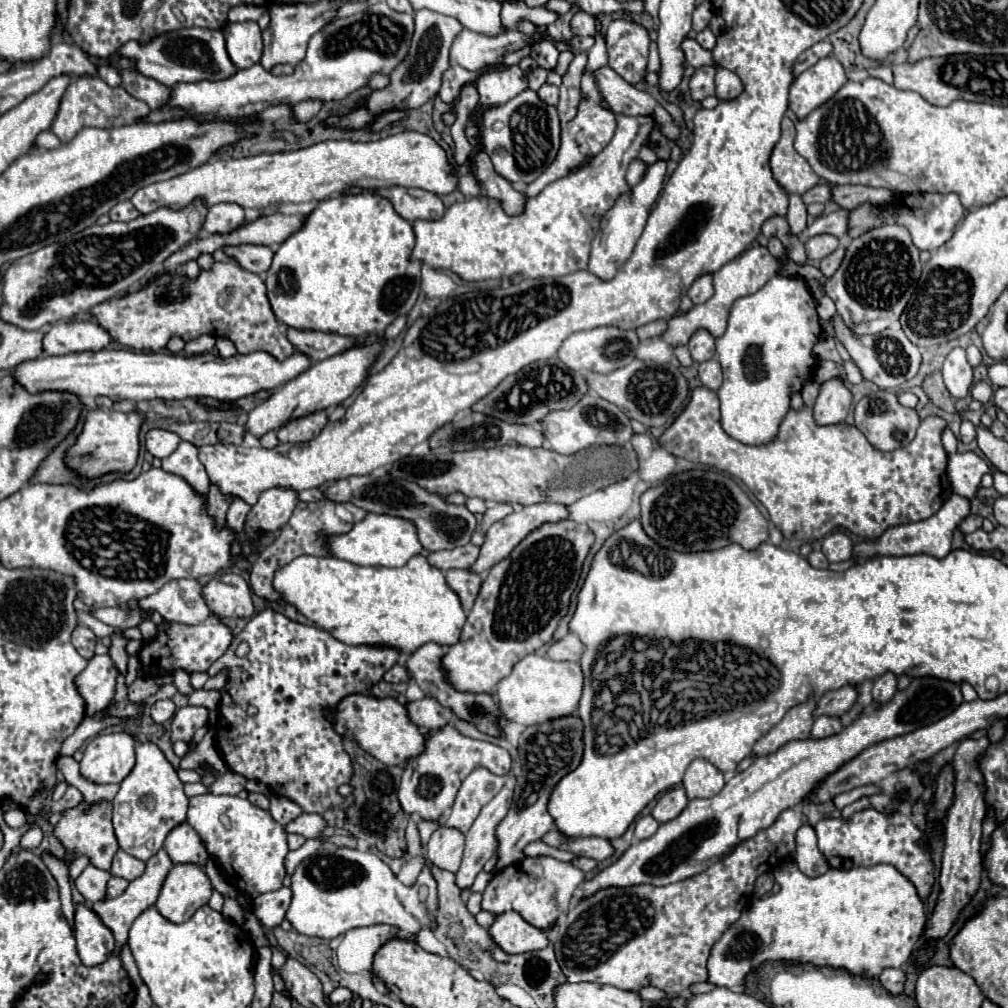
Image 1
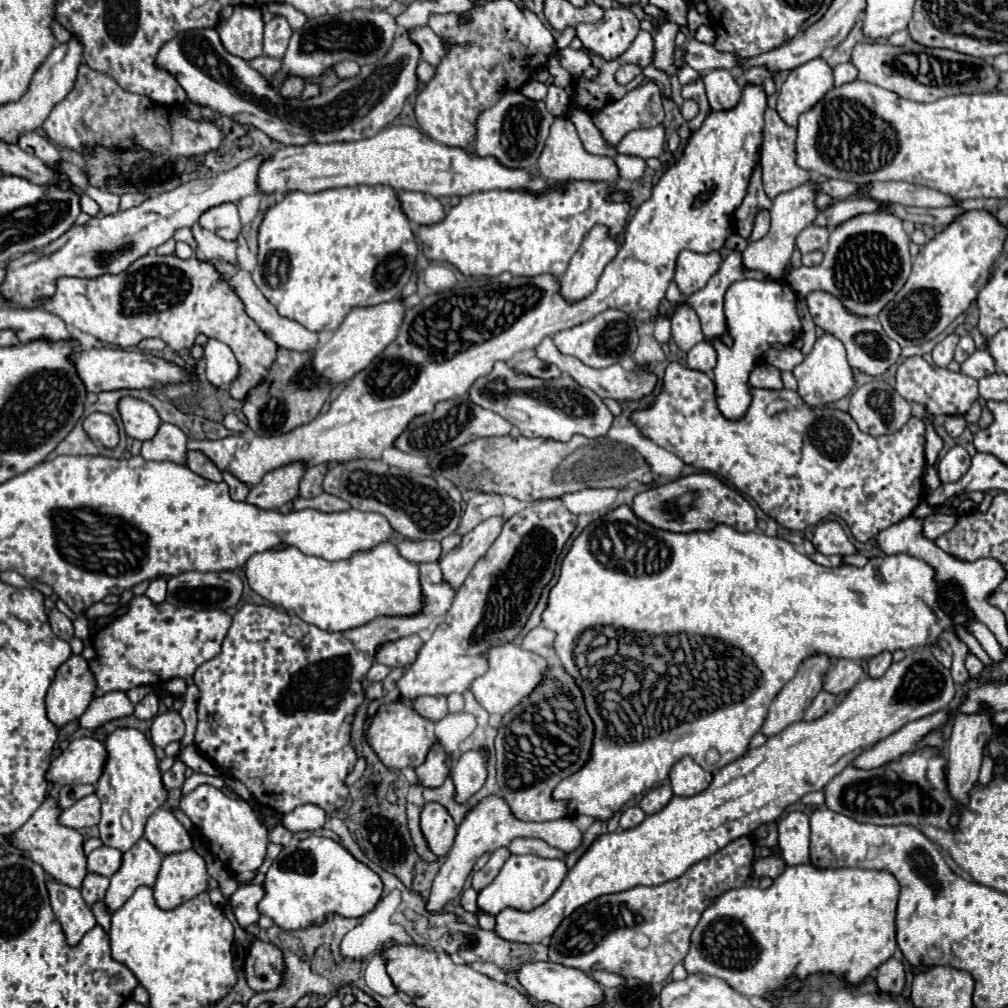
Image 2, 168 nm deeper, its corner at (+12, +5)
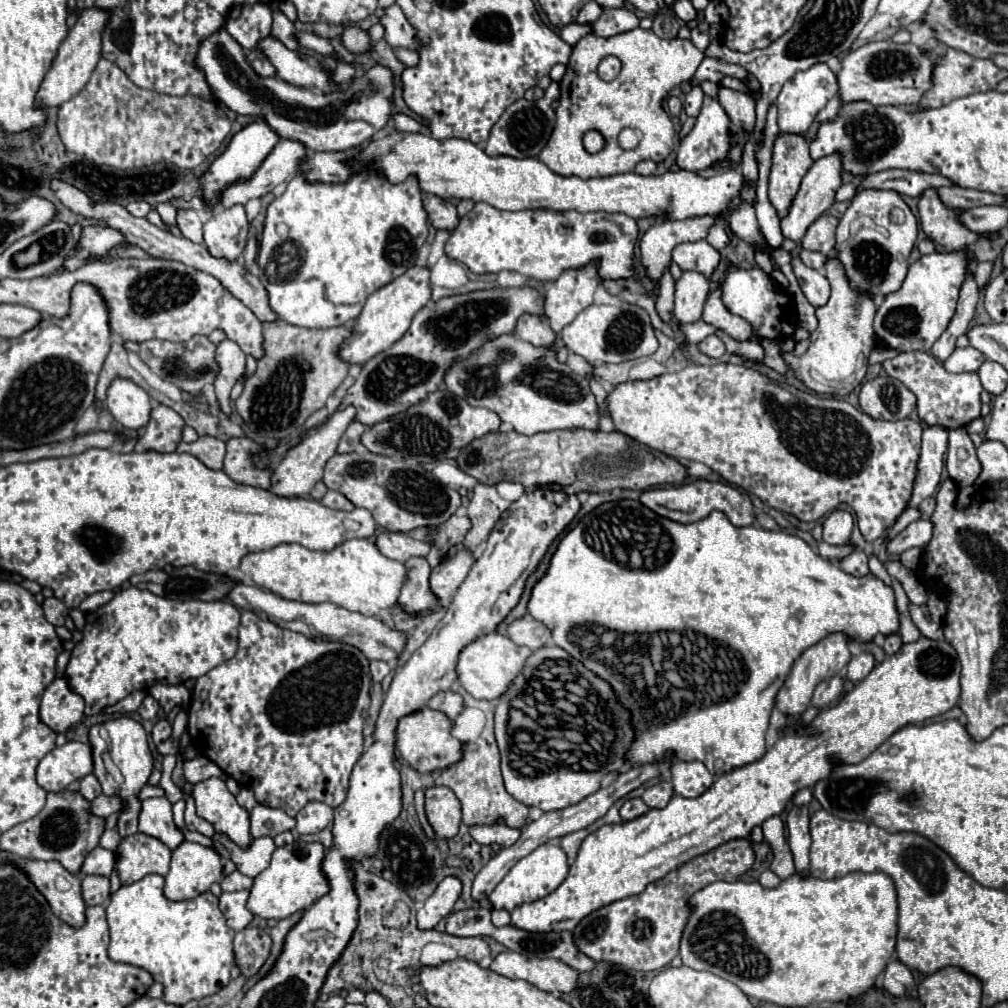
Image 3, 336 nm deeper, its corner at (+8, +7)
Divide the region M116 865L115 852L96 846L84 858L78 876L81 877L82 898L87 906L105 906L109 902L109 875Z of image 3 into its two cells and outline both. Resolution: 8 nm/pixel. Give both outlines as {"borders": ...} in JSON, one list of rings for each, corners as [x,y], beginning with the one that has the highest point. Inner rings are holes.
{"borders":[[[[96,846],[84,858],[84,862],[80,867],[78,876],[97,875],[109,877],[115,869],[116,855],[115,852],[104,849],[104,847]]],[[[85,875],[81,877],[82,898],[87,906],[105,906],[109,902],[111,886],[109,877]]]]}

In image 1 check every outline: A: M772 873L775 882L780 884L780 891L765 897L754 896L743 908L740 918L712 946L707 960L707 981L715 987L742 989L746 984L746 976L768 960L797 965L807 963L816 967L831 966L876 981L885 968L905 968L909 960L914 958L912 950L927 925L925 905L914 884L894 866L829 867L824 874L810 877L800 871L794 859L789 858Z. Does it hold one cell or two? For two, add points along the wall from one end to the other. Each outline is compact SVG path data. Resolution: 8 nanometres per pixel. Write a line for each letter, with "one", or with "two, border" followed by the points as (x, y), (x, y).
A: one

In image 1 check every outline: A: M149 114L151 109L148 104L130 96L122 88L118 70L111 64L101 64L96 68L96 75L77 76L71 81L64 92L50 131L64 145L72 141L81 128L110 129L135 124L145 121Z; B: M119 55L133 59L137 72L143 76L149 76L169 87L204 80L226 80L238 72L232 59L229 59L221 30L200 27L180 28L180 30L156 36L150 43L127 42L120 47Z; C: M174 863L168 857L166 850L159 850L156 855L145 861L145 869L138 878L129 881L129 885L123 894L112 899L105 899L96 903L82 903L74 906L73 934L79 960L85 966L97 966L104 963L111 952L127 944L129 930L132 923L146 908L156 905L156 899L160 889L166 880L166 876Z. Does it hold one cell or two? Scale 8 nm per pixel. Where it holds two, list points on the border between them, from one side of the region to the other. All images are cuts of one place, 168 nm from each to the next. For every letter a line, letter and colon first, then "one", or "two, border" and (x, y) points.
A: two, border (96, 75), (112, 86), (120, 85)
B: one
C: two, border (90, 904), (94, 913), (113, 934), (116, 949)

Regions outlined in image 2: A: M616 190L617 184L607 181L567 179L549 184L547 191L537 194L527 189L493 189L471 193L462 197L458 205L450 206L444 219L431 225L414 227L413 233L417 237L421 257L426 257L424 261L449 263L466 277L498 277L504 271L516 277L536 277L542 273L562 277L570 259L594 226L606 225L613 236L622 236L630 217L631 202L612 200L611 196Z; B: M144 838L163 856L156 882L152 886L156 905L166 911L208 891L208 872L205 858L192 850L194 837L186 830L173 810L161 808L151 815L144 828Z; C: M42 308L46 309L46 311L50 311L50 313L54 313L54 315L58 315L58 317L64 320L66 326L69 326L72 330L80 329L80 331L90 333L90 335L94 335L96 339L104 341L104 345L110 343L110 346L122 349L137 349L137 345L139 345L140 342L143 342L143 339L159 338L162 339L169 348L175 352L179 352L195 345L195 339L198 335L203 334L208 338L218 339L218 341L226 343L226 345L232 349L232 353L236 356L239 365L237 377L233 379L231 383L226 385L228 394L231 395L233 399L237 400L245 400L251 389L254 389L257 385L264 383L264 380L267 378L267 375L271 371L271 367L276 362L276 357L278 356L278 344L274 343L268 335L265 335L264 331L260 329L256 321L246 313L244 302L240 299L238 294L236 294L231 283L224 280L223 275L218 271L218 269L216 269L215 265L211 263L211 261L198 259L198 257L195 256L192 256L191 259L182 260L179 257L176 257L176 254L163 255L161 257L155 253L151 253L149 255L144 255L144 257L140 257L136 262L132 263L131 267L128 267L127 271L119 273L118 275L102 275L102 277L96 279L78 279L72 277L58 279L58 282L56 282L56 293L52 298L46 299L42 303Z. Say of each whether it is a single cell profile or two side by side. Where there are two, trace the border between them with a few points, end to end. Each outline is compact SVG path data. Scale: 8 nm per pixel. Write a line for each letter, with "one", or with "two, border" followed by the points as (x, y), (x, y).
A: one
B: two, border (191, 849), (172, 852), (163, 856)
C: one

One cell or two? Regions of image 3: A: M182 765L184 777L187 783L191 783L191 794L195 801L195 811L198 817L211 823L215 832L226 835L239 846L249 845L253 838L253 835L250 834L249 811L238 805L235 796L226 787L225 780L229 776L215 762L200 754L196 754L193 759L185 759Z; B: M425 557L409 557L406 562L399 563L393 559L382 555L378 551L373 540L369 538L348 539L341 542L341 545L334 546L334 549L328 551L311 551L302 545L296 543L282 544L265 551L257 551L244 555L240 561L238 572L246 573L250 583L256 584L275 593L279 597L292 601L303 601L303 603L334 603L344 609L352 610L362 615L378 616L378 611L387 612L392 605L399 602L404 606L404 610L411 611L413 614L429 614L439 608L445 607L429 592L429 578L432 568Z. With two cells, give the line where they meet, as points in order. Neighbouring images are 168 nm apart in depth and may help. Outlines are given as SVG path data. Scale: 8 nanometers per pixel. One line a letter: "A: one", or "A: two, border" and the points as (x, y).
A: two, border (224, 780), (217, 776), (211, 776), (191, 784)
B: two, border (403, 563), (404, 581), (397, 598), (398, 601)

